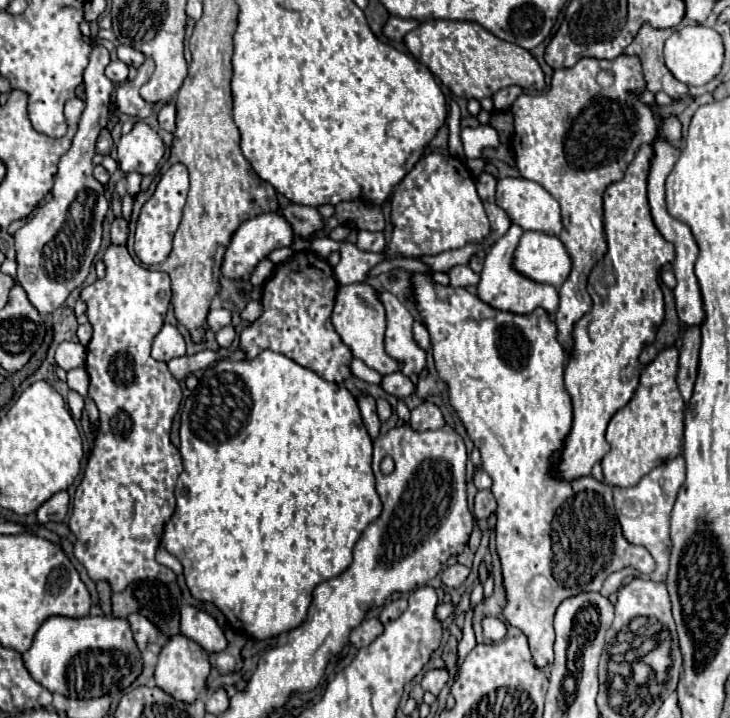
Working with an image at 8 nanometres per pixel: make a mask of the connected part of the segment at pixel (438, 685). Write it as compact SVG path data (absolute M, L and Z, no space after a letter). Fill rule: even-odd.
M431 669L425 673L423 681L421 681L421 687L425 691L431 691L431 693L439 693L443 689L443 685L447 683L449 675L447 675L447 669Z

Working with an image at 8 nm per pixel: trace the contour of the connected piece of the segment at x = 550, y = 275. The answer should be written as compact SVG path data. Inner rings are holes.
M525 231L517 245L513 267L533 281L549 283L559 289L565 277L569 277L571 257L557 235Z

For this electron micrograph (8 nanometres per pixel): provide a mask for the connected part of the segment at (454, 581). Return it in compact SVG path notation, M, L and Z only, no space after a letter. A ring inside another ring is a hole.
M457 563L457 565L447 567L447 569L441 573L441 579L443 579L443 583L445 583L447 587L461 587L461 585L465 583L467 575L469 575L469 567Z

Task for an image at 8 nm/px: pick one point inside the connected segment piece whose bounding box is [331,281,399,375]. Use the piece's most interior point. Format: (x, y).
(360, 321)

